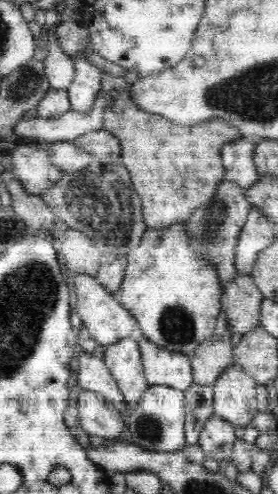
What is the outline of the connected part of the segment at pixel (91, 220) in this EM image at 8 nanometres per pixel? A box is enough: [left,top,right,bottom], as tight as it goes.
[40,166,147,257]

